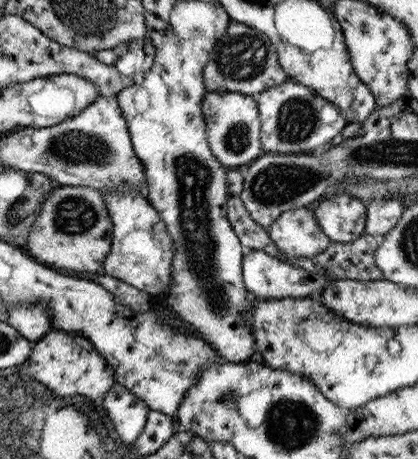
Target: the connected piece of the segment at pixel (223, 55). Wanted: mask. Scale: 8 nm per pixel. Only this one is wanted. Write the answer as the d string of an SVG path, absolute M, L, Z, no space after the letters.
M230 20L225 33L216 39L209 61L202 69L203 85L206 91L231 91L256 96L267 88L289 80L278 64L275 46L262 38L256 29Z

